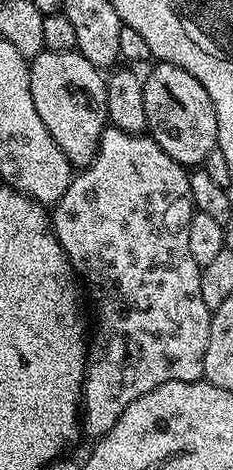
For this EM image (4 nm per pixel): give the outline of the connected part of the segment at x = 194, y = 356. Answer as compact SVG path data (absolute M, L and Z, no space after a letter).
M110 125L104 126L93 158L72 178L69 189L65 189L58 203L54 204L53 226L57 241L67 254L76 276L85 284L86 294L87 291L91 294L91 303L95 306L95 327L93 323L87 345L87 368L83 378L81 400L81 431L84 436L91 435L92 440L100 439L102 435L109 433L109 429L117 425L117 417L121 417L121 413L125 413L125 409L129 409L129 405L133 405L137 397L145 397L149 389L157 389L157 385L165 385L165 381L197 381L203 378L205 345L209 345L212 312L201 297L201 269L197 261L193 261L193 253L189 253L189 221L192 214L191 177L188 168L173 161L173 157L169 157L169 153L165 153L165 149L161 149L161 145L157 145L157 141L153 141L150 135L134 135L132 131L122 131L119 127Z

